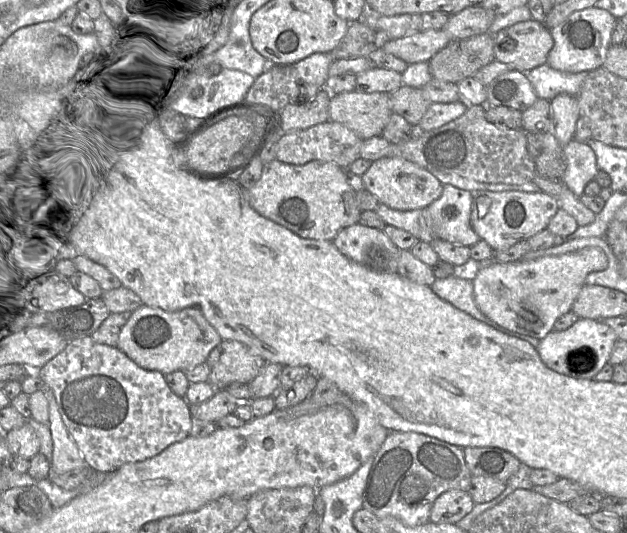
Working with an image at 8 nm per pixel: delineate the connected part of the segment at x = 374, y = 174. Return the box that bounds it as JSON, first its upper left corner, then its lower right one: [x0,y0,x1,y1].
[361,157,443,210]

